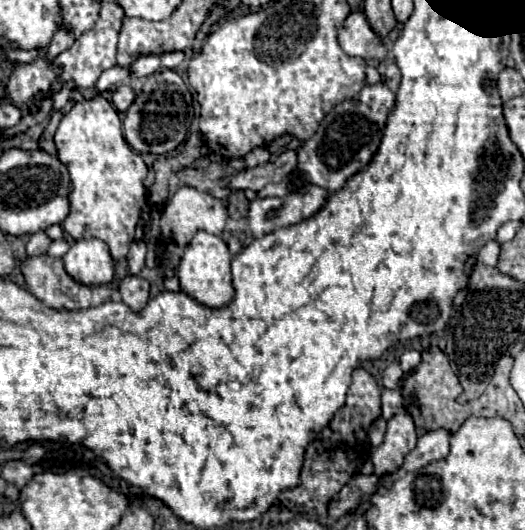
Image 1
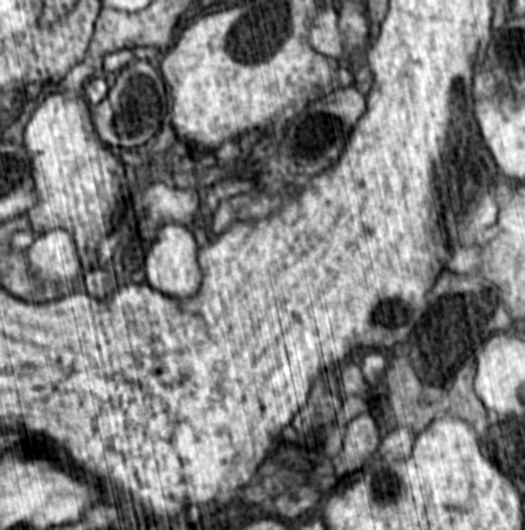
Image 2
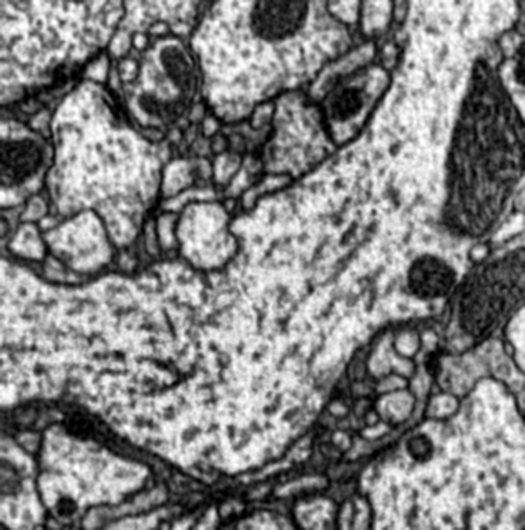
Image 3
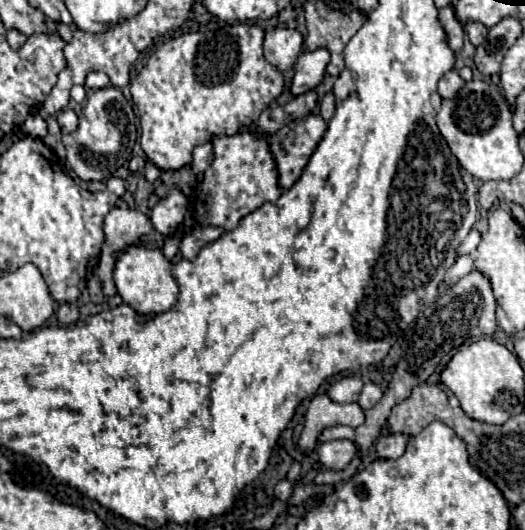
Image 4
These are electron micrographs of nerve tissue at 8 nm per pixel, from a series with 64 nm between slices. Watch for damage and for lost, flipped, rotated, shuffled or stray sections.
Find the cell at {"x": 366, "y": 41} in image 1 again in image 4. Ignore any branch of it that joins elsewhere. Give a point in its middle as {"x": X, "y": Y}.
{"x": 283, "y": 47}

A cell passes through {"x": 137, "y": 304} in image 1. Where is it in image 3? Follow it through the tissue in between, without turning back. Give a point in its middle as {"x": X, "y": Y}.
{"x": 128, "y": 262}

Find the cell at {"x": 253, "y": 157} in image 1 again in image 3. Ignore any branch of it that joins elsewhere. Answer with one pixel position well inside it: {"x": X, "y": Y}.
{"x": 264, "y": 113}

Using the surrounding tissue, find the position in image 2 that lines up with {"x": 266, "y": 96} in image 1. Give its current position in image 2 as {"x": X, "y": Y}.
{"x": 239, "y": 93}

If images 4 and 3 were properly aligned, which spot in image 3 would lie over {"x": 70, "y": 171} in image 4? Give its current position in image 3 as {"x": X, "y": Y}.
{"x": 130, "y": 119}

